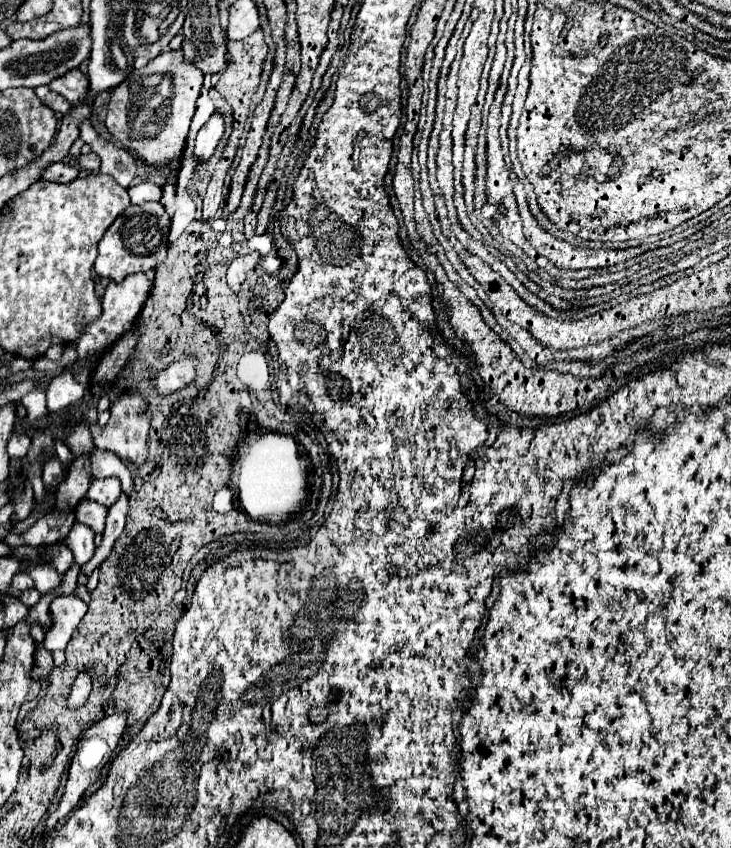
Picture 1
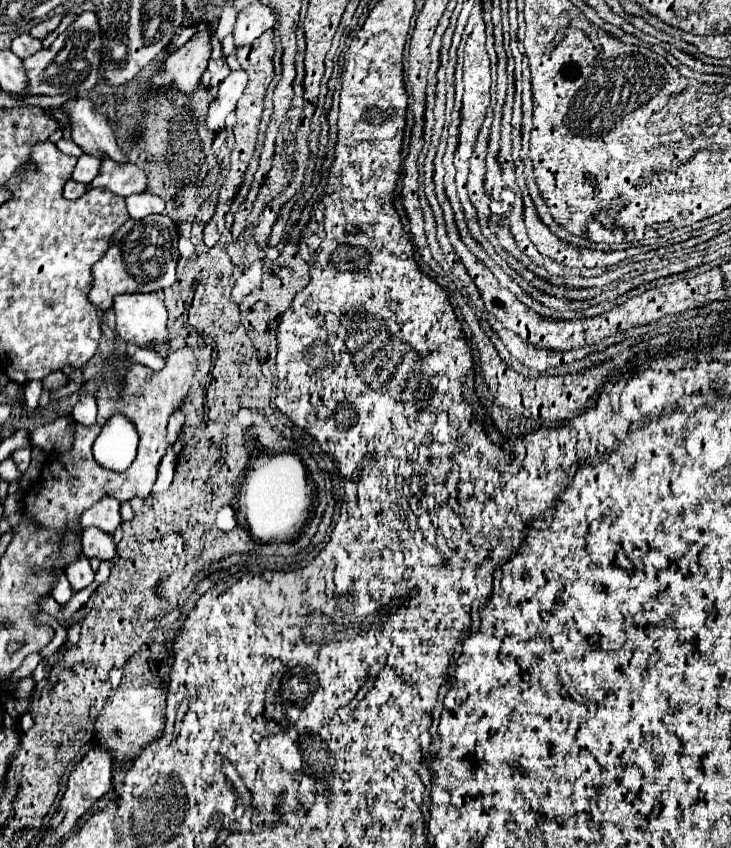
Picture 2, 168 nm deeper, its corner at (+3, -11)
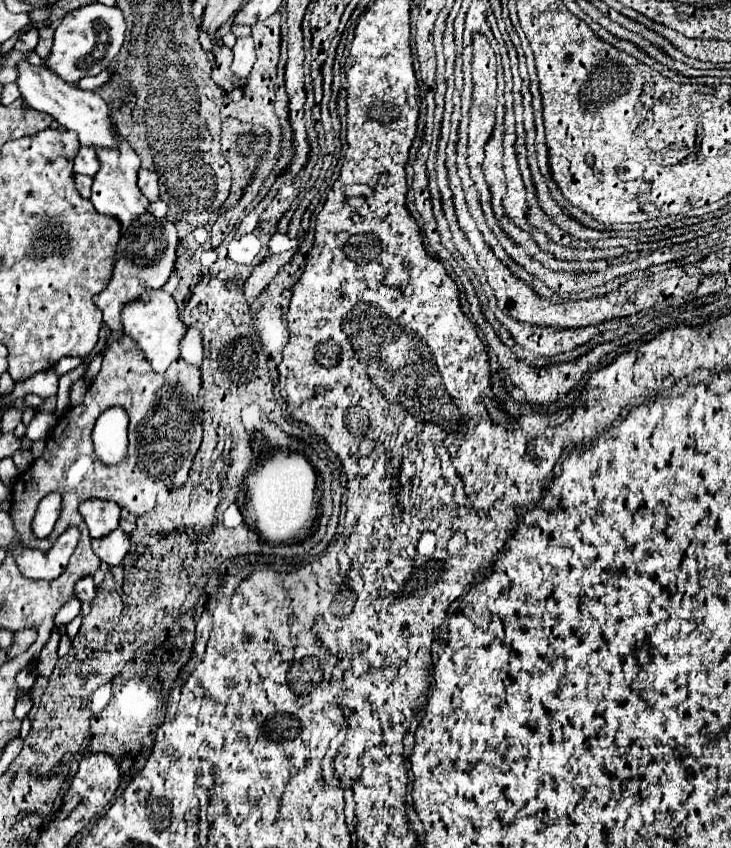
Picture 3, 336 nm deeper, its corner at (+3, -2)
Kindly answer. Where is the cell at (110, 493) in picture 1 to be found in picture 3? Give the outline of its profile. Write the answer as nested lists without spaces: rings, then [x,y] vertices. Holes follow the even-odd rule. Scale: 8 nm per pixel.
[[[83,501],[79,505],[79,513],[89,527],[89,535],[93,539],[101,539],[119,527],[119,505],[113,501]]]

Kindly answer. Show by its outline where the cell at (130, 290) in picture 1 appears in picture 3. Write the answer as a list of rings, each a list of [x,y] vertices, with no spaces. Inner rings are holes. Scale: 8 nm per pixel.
[[[157,289],[151,293],[151,301],[147,301],[147,303],[133,301],[133,303],[125,305],[125,309],[121,313],[121,321],[123,321],[125,335],[133,337],[137,341],[137,345],[141,345],[147,361],[151,363],[151,367],[157,373],[165,373],[165,369],[179,357],[179,353],[181,353],[179,343],[181,343],[187,327],[179,317],[175,299],[167,291]]]

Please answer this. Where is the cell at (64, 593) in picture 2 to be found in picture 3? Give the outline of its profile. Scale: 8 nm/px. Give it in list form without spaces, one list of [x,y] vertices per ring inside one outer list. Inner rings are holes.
[[[71,597],[71,599],[61,607],[61,611],[55,615],[55,625],[61,627],[61,625],[71,623],[71,621],[79,615],[79,611],[81,611],[81,601],[77,601],[75,597]]]

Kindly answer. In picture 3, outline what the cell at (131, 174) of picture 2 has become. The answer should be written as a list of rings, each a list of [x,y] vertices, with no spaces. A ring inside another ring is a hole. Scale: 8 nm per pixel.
[[[139,169],[139,189],[149,201],[159,199],[159,185],[157,185],[157,175],[149,173],[147,169]]]

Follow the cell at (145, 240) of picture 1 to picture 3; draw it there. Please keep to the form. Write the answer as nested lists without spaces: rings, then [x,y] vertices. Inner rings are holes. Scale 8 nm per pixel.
[[[139,217],[125,237],[121,237],[117,245],[117,265],[113,269],[113,277],[103,293],[95,297],[95,305],[103,311],[103,321],[111,331],[123,331],[121,325],[121,309],[123,305],[147,299],[147,289],[161,289],[175,267],[175,247],[177,247],[177,231],[169,221],[159,221],[151,217]]]

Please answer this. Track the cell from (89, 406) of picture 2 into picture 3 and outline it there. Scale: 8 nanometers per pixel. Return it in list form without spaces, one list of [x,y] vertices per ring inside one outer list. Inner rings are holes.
[[[77,379],[77,381],[71,385],[71,391],[69,391],[69,401],[71,401],[71,405],[73,405],[73,407],[83,403],[85,391],[87,391],[87,383],[85,383],[83,379]]]

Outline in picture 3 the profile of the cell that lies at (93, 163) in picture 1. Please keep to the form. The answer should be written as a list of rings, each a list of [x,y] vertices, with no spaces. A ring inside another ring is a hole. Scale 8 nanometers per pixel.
[[[81,147],[79,155],[75,157],[75,173],[95,177],[97,171],[99,171],[99,159],[95,155],[95,149],[83,149]]]

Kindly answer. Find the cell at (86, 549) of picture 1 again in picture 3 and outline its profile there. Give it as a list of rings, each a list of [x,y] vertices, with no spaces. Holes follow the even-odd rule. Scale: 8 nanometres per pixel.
[[[83,577],[77,585],[75,585],[75,595],[81,603],[91,603],[95,599],[95,583],[93,577]]]

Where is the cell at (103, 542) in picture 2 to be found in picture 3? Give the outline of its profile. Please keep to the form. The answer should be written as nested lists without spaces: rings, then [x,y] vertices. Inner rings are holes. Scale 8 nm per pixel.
[[[115,529],[113,533],[109,533],[109,537],[93,539],[95,555],[111,567],[121,565],[121,561],[127,555],[129,547],[131,547],[131,535],[125,533],[123,529]]]

